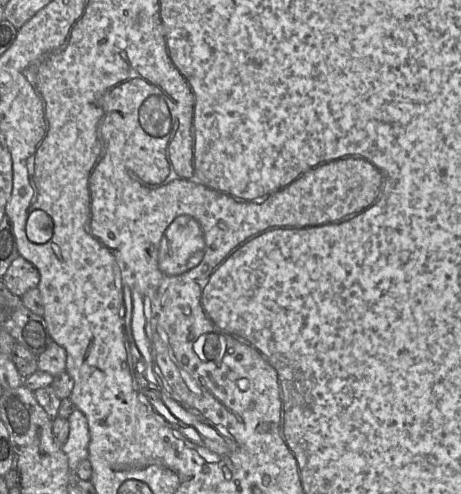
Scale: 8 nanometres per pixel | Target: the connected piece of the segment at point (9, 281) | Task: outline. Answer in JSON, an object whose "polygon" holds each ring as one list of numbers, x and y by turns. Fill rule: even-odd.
{"polygon":[[18,255,6,271,2,284,14,295,22,297,28,290,37,288,40,273,29,261]]}

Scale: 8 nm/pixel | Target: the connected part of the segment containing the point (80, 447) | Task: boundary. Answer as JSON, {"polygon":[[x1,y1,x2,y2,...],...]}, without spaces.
{"polygon":[[75,409,68,418,70,431,65,444,61,447,66,454,71,472,76,472,79,463,88,459,90,433,85,415]]}

